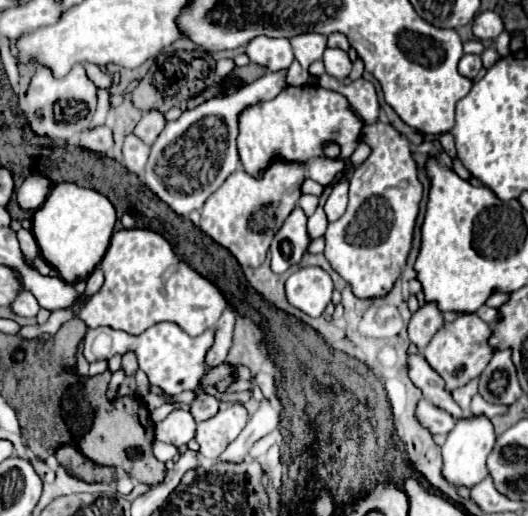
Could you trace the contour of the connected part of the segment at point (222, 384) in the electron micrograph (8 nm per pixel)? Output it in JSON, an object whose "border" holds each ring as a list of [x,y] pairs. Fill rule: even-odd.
{"border":[[[221,364],[221,368],[215,368],[215,370],[209,374],[207,386],[217,384],[219,390],[225,390],[233,380],[235,380],[235,378],[233,378],[233,368],[227,366],[227,364]]]}

